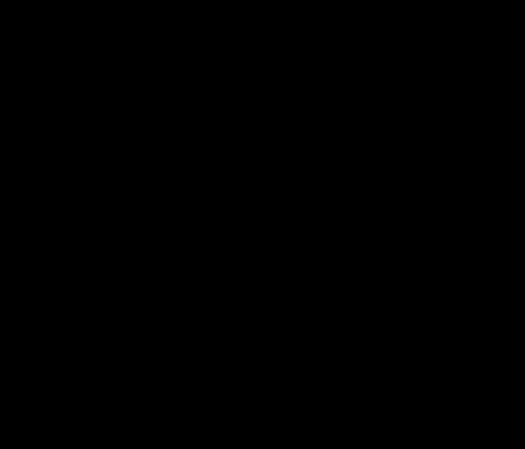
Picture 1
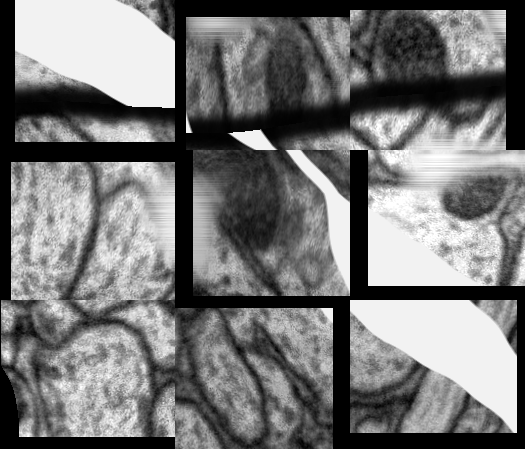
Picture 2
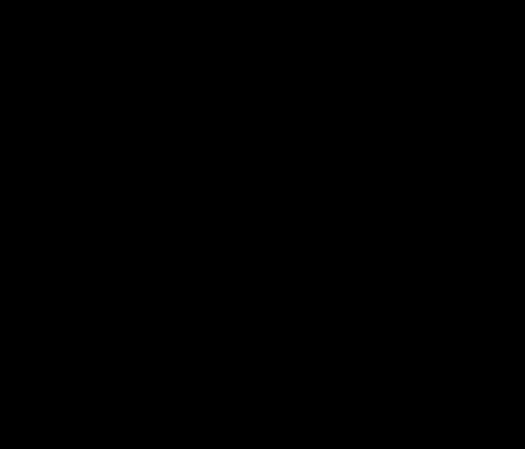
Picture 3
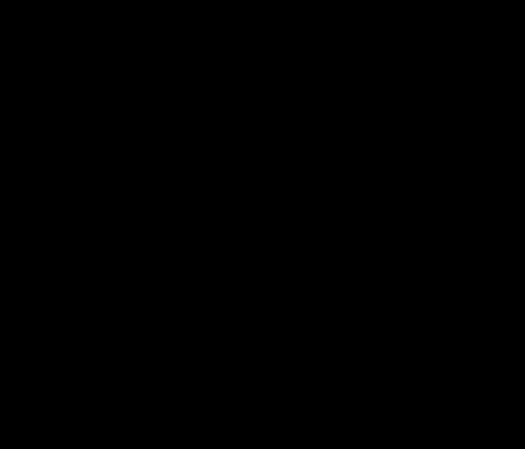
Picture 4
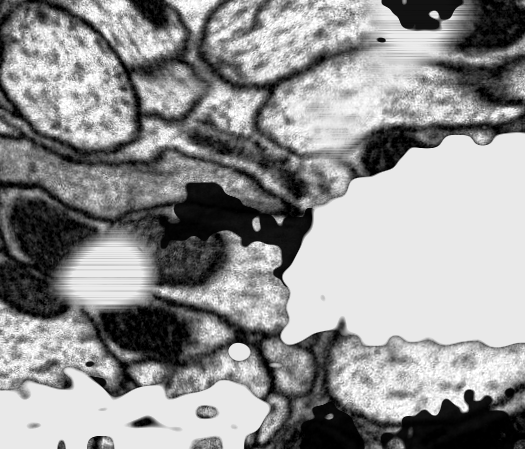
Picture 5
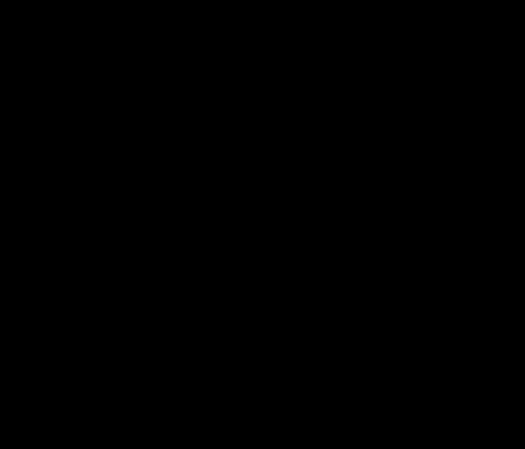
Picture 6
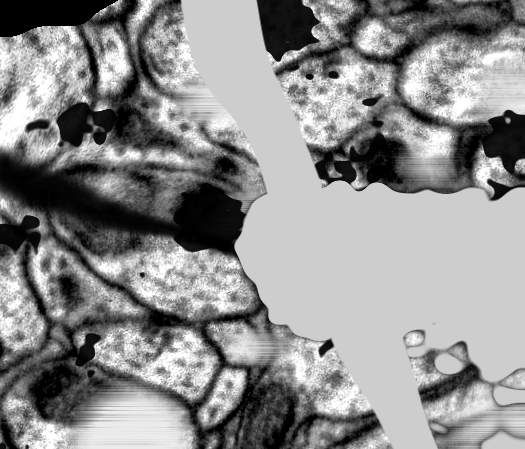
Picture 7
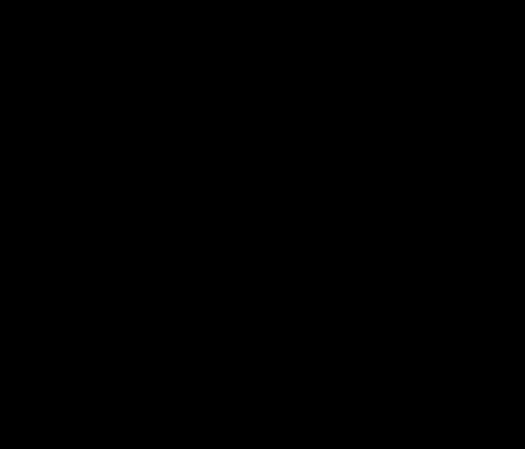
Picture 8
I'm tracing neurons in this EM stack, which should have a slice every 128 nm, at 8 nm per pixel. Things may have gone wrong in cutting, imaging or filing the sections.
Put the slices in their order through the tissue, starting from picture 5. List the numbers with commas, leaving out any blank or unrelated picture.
5, 7, 2

